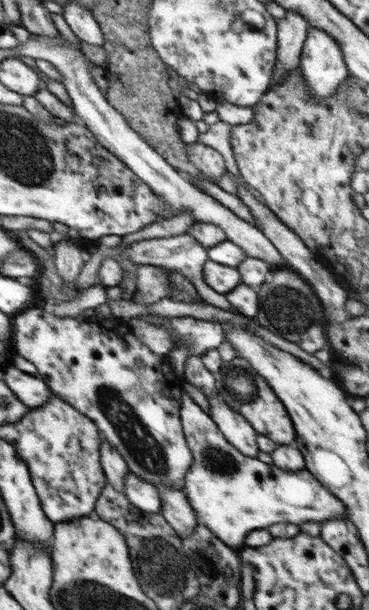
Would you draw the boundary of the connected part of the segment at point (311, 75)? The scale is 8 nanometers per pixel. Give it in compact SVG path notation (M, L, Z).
M310 28L301 53L299 68L302 69L303 77L306 78L307 89L317 99L331 98L338 92L339 86L351 76L347 68L341 45L323 29Z

